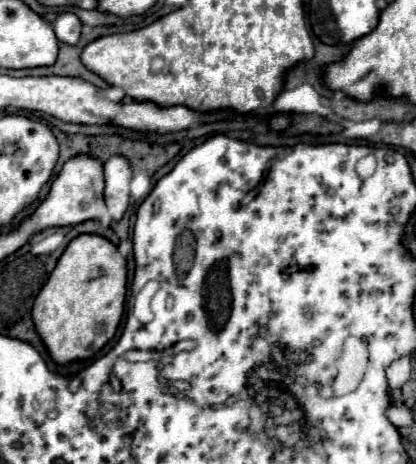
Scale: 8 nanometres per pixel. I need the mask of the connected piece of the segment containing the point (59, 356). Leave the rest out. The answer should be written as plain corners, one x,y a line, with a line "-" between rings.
82,234
60,256
32,306
32,322
56,364
94,358
116,334
126,298
126,260
106,238

